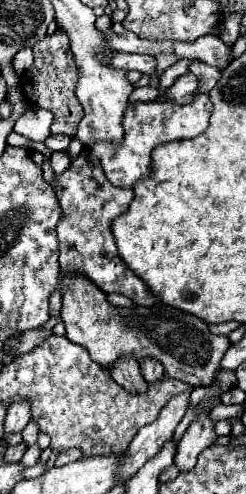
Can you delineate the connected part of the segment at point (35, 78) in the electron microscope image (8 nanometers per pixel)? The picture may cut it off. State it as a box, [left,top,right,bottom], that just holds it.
[21,28,83,136]

